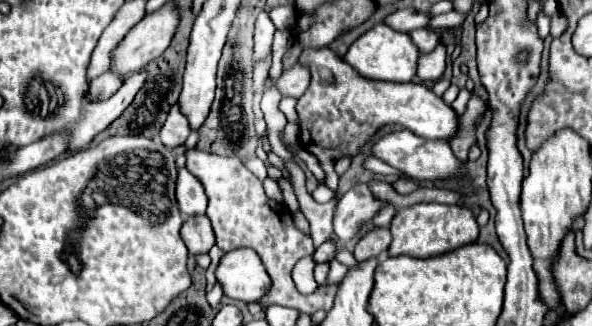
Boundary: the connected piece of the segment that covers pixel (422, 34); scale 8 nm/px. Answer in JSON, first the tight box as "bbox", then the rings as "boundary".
{"bbox":[408,28,440,52],"boundary":[[[420,28],[420,30],[412,30],[408,32],[412,42],[418,46],[420,52],[430,52],[434,50],[438,44],[440,44],[440,36],[432,30],[426,30],[426,28]]]}

